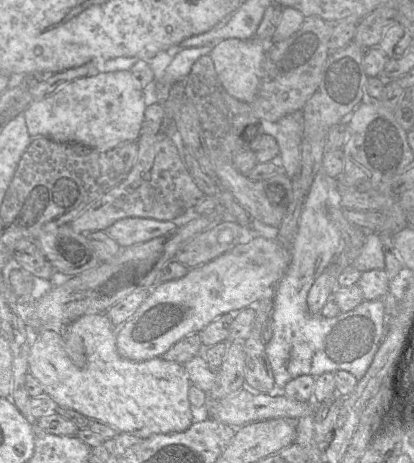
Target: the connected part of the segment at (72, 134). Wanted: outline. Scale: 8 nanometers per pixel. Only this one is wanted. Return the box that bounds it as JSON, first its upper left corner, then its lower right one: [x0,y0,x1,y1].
[22,70,146,151]

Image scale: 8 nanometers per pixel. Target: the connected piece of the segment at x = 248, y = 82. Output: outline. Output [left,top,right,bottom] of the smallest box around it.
[209,38,267,103]

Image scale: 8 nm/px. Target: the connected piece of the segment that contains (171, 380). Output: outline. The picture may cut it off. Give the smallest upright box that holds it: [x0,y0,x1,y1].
[28,313,196,437]

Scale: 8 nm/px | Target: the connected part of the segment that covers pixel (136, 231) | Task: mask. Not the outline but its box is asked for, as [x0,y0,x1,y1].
[105,217,176,248]

